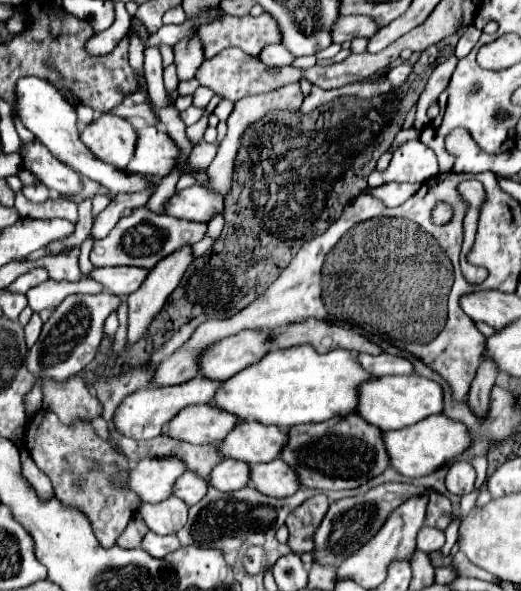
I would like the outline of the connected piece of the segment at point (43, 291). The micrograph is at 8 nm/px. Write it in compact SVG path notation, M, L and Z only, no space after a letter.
M86 277L76 283L46 279L44 283L40 283L28 291L28 299L30 299L32 311L42 311L42 309L52 309L52 307L60 305L64 301L64 297L68 297L72 293L100 293L102 289L104 287L100 287L100 283L86 279Z

